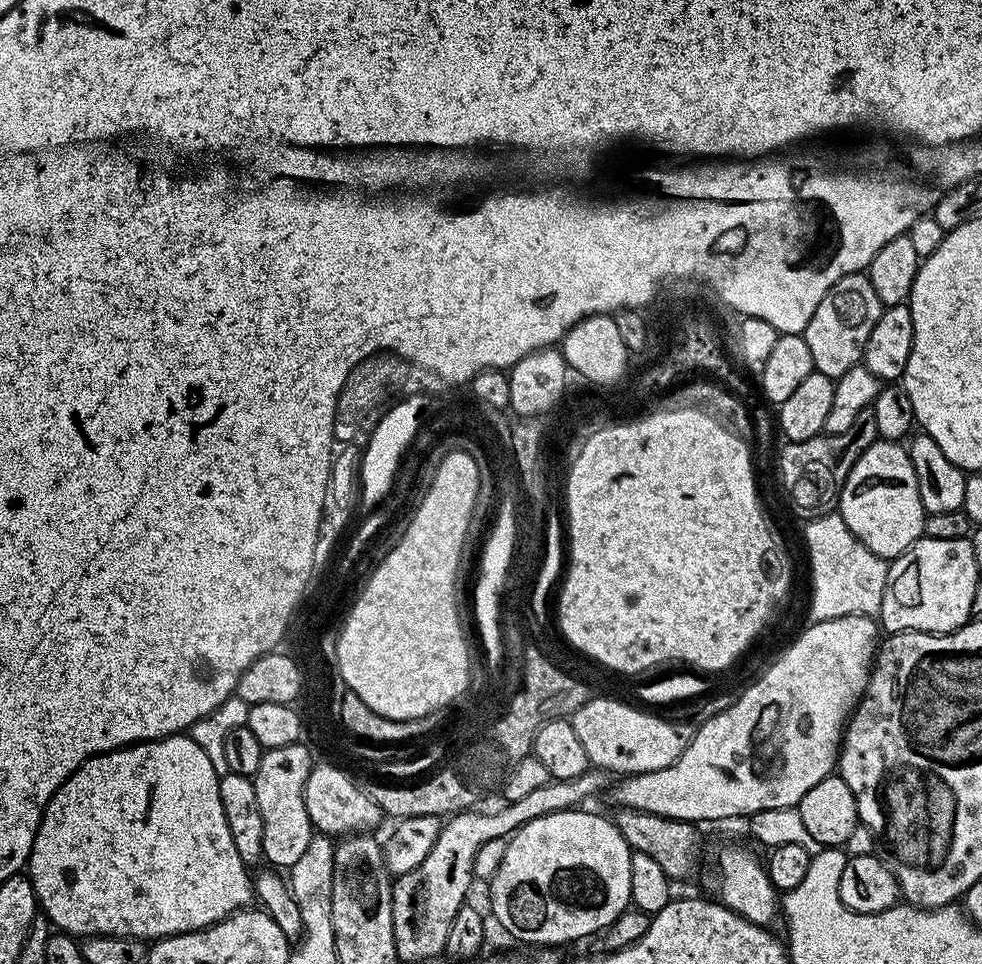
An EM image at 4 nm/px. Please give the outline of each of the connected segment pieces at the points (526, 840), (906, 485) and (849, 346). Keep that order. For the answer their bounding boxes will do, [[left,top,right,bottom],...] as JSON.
[[492,810,632,946],[838,439,926,556],[802,272,885,381]]

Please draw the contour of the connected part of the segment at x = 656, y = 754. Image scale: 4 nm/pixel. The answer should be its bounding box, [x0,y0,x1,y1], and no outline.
[570,698,684,774]

